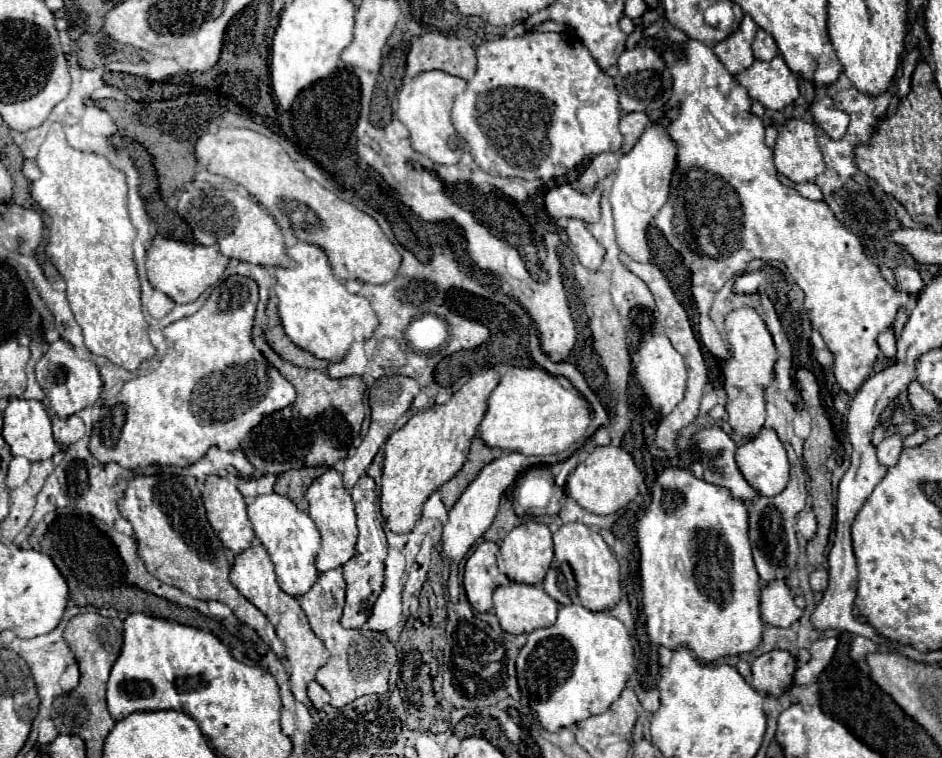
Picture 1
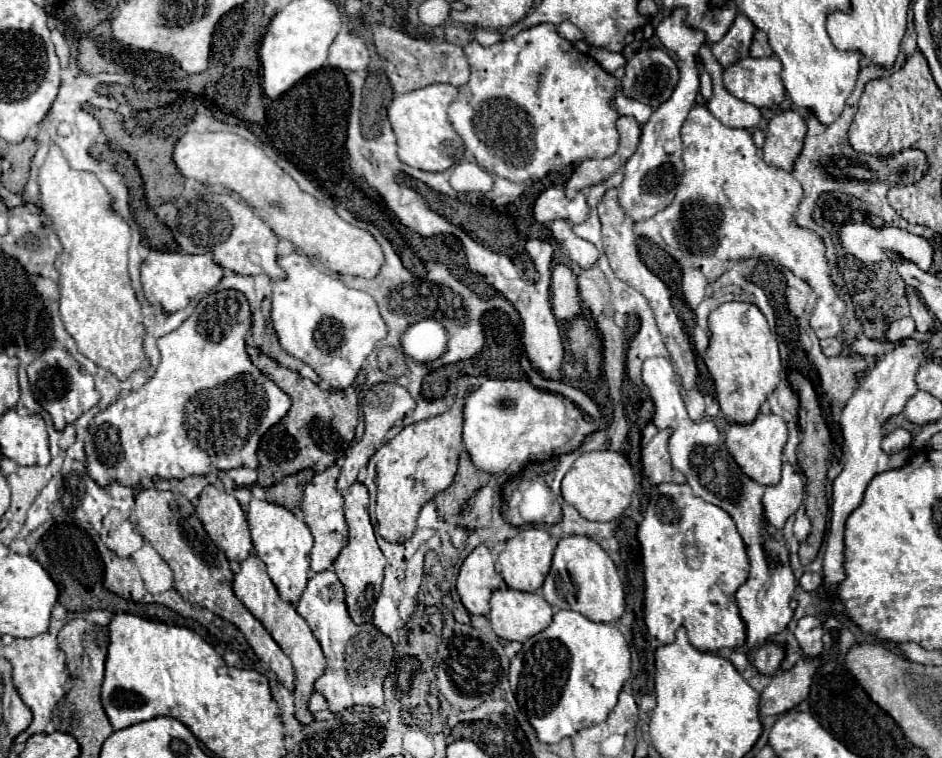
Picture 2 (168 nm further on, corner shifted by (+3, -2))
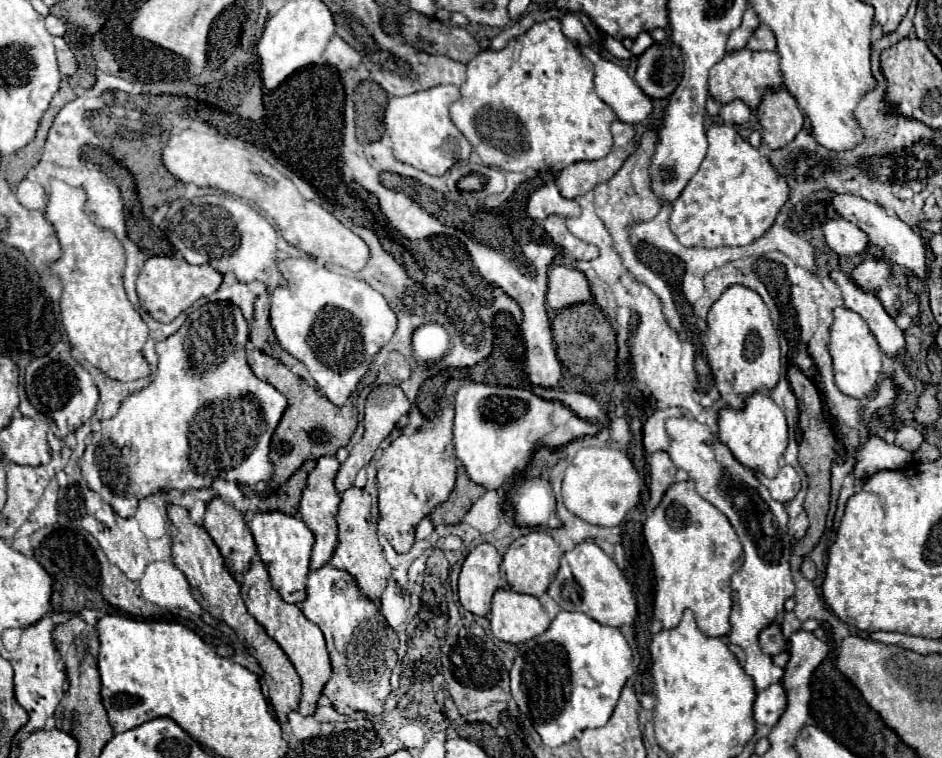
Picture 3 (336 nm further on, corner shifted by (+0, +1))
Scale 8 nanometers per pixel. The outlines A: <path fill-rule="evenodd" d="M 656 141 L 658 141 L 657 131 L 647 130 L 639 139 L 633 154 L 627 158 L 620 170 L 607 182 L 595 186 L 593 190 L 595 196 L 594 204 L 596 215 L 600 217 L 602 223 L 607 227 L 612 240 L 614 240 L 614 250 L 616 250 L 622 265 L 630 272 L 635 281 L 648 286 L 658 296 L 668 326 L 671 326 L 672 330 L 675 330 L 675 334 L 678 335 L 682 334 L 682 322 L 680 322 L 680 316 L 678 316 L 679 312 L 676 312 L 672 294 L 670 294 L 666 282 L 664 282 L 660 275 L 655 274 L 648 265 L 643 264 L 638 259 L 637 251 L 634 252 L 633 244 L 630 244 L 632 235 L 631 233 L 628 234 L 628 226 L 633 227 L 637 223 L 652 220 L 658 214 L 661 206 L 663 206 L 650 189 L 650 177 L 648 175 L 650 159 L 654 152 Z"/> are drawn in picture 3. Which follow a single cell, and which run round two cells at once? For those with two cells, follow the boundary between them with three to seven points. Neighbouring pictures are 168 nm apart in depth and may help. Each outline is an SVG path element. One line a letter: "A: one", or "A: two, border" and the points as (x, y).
A: one

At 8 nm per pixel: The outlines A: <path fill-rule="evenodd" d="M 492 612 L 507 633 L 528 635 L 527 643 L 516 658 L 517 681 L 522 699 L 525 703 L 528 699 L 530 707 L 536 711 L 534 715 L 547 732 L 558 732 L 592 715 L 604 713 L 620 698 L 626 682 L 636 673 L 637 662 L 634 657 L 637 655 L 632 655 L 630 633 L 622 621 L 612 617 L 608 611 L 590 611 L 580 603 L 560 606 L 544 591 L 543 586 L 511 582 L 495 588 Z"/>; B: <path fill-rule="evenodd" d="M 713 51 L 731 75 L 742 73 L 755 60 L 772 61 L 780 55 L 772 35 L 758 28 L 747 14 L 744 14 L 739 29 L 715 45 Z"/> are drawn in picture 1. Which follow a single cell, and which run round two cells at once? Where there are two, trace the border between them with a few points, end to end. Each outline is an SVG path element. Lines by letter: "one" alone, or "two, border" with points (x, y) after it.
A: two, border (561, 606), (557, 610), (556, 620), (552, 624), (535, 628), (527, 634)
B: two, border (759, 28), (755, 32), (751, 43), (751, 50), (755, 59)

